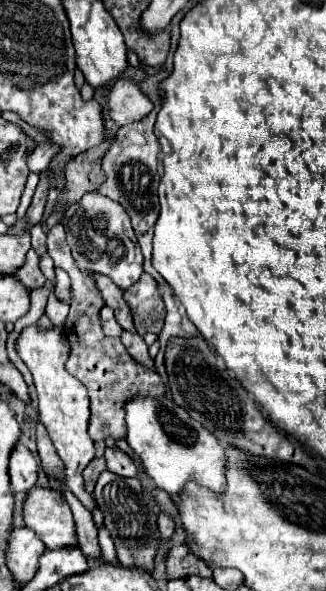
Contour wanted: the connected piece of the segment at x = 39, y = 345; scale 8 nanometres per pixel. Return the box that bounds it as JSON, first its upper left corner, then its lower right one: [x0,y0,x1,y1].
[16,325,94,509]

